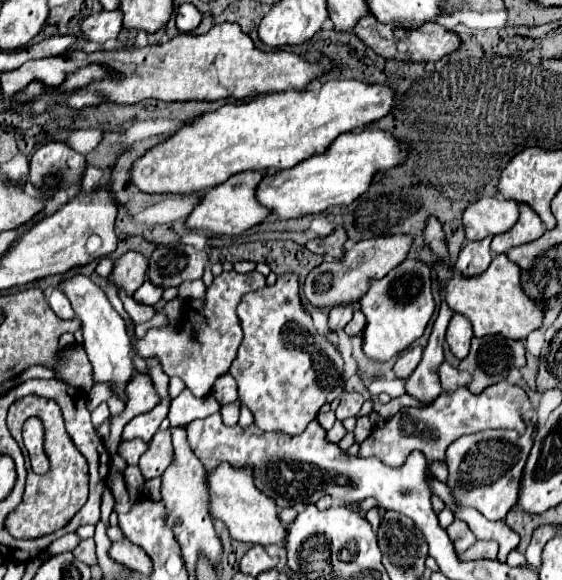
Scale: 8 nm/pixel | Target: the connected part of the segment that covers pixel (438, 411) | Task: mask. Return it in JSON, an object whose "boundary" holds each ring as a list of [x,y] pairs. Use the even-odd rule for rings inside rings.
{"boundary":[[[507,380],[489,386],[483,394],[473,396],[467,388],[457,388],[453,392],[443,392],[433,406],[425,408],[403,408],[381,428],[373,428],[373,432],[361,442],[359,456],[377,456],[387,466],[399,468],[405,464],[407,456],[413,450],[423,452],[427,464],[433,462],[445,462],[445,450],[449,444],[453,444],[459,436],[481,432],[487,428],[513,428],[517,432],[525,430],[525,424],[521,420],[521,408],[527,406],[527,394],[523,388],[509,384]]]}

